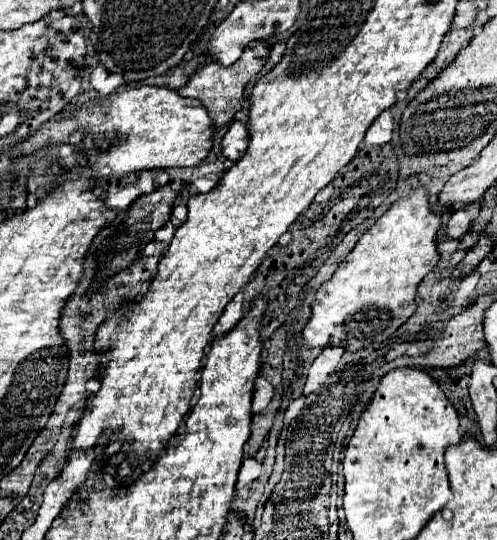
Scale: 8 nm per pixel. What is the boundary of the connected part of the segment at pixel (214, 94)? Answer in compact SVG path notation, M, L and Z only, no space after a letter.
M252 42L242 52L240 60L236 60L232 66L228 66L228 68L218 66L218 64L200 66L188 78L188 82L184 86L180 86L176 92L180 96L190 96L190 98L200 100L202 106L208 110L208 116L212 118L212 126L214 128L224 128L224 126L230 124L230 120L234 120L234 114L244 108L244 86L262 70L268 54L270 54L270 44L268 42Z

